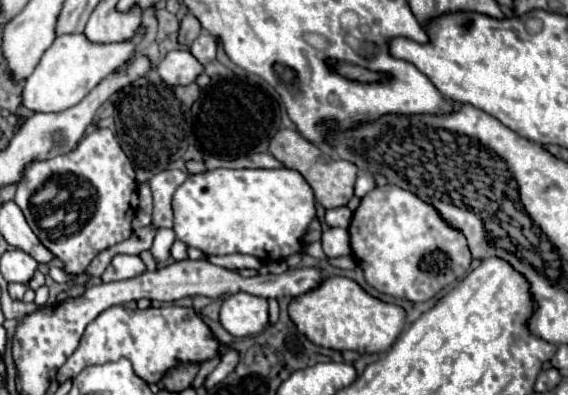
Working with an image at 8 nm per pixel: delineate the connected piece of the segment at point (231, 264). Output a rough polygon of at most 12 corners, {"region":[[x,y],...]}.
{"region":[[246,254],[204,256],[228,270],[260,268],[256,256]]}

